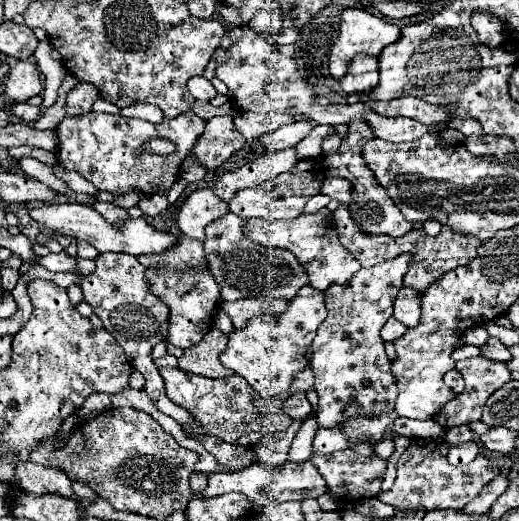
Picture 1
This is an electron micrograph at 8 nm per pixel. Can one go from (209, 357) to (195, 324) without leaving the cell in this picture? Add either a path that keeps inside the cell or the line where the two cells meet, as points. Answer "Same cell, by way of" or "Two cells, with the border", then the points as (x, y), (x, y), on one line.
Two cells, with the border (185, 350), (189, 349), (189, 347), (193, 347), (193, 345), (197, 345), (197, 343), (200, 343), (201, 339), (210, 330), (212, 330), (212, 328)

